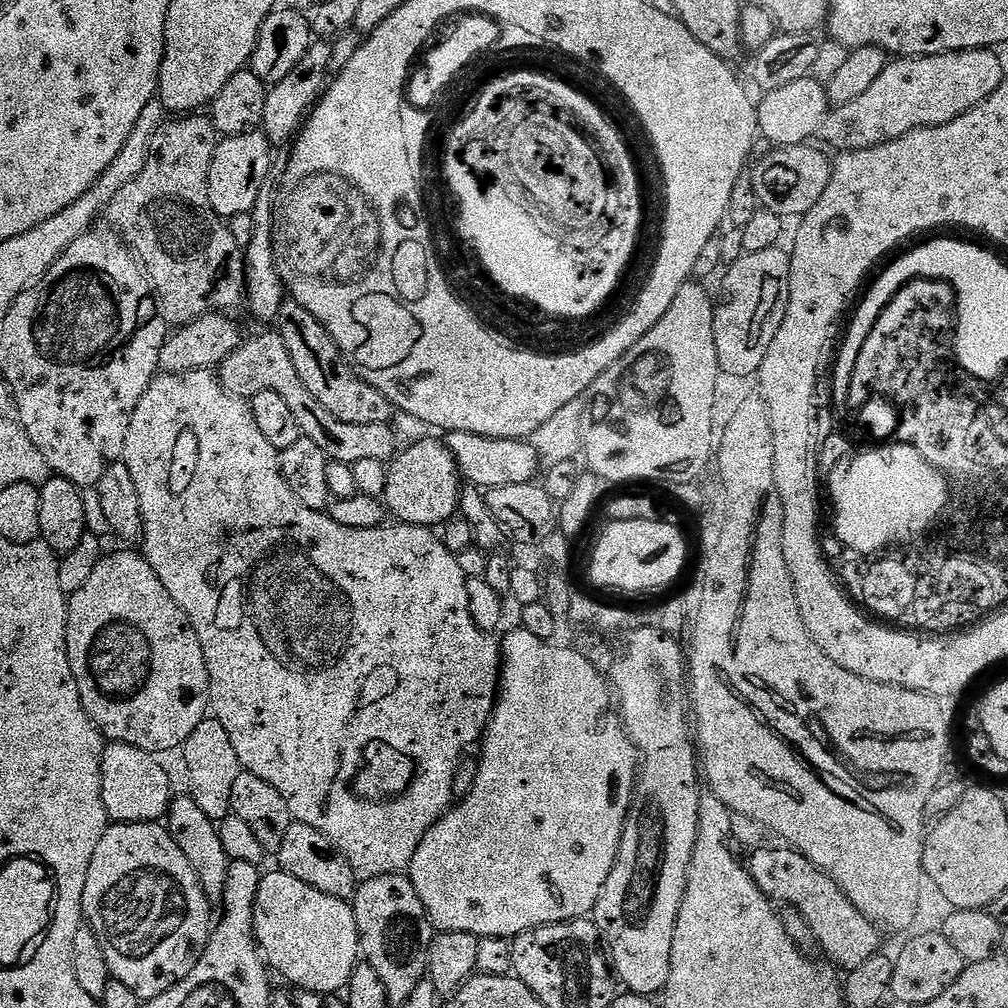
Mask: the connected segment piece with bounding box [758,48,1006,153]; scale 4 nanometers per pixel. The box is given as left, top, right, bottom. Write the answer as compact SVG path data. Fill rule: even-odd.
M971 48L969 52L893 59L866 94L837 108L828 103L825 85L818 81L805 78L790 82L782 90L763 93L764 101L758 104L759 135L781 148L825 140L829 149L841 153L882 146L919 128L946 126L986 102L1006 79L1004 64L996 54L987 48Z

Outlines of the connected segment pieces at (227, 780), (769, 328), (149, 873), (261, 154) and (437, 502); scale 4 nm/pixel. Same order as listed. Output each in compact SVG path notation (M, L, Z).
M206 718L190 734L182 749L184 768L188 771L188 788L192 800L198 802L199 808L206 814L206 818L214 821L226 819L232 810L231 792L234 781L242 770L238 762L238 754L234 754L234 746L230 742L230 734L215 718Z
M783 247L770 250L745 252L738 262L727 265L724 276L724 293L715 305L714 346L718 350L718 362L721 372L755 377L762 366L762 358L766 358L766 350L770 350L770 342L774 342L774 334L778 334L778 326L782 326L782 318L786 318L786 306L790 298L790 266L792 257Z
M112 822L106 834L102 834L102 842L98 842L94 858L90 858L90 874L86 874L84 891L84 920L102 945L102 954L106 954L106 966L110 966L112 979L130 986L143 1002L158 998L158 994L170 990L190 974L210 939L214 908L198 882L198 874L194 874L194 866L190 866L186 854L178 850L178 842L174 842L163 823Z
M263 131L247 132L221 139L216 146L216 153L210 162L208 179L208 197L212 209L222 218L231 218L238 214L251 212L262 194L262 186L269 183L272 172L272 152L274 146Z
M440 438L409 443L405 448L405 452L403 449L388 464L386 490L382 497L385 509L391 515L393 512L396 515L393 517L401 524L431 529L447 524L457 515L462 487L462 477L454 456Z

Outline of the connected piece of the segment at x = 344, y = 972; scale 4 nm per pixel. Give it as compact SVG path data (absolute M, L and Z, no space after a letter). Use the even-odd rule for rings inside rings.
M282 870L275 871L265 871L261 875L258 898L254 902L254 939L263 959L275 975L277 972L278 975L285 976L293 984L293 989L325 994L343 993L362 956L360 931L351 903L330 894L322 894L322 890L306 886L306 882L298 882L298 878Z

